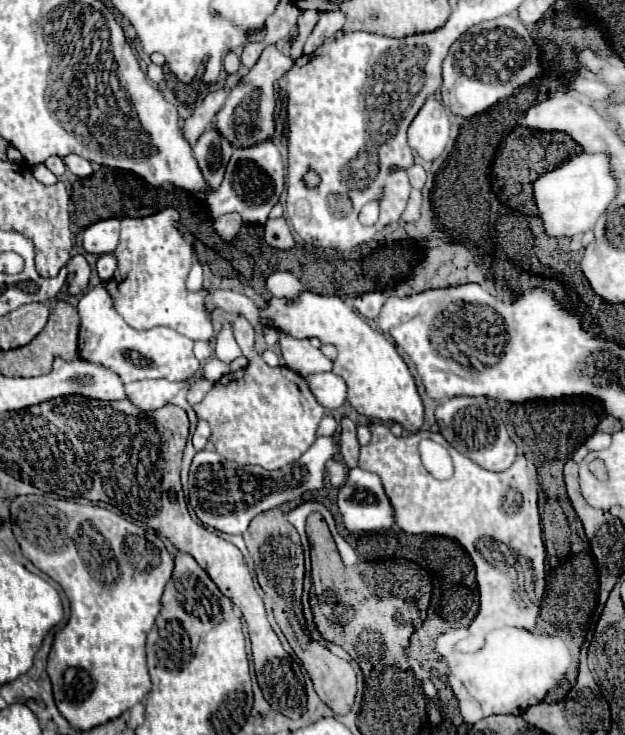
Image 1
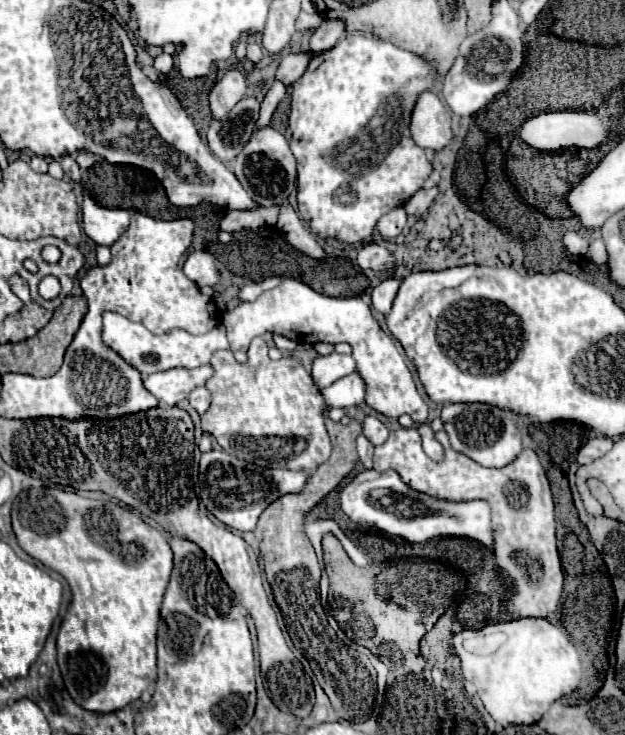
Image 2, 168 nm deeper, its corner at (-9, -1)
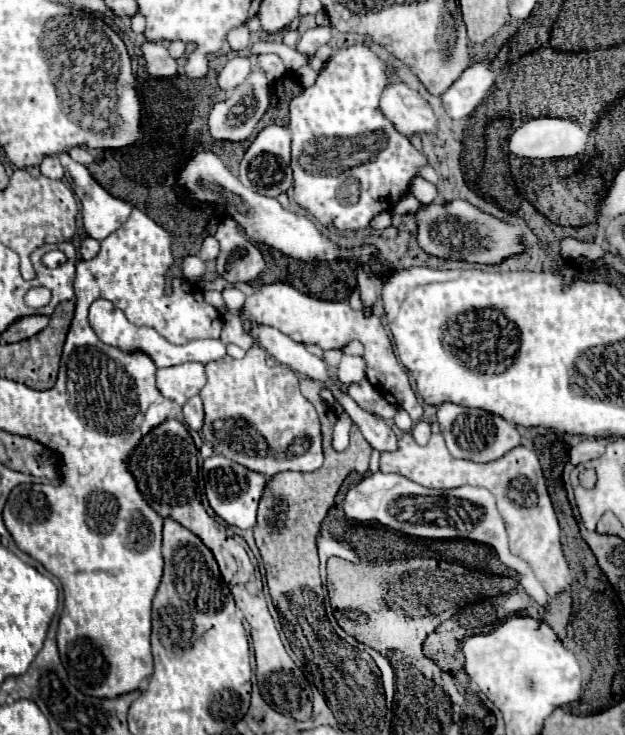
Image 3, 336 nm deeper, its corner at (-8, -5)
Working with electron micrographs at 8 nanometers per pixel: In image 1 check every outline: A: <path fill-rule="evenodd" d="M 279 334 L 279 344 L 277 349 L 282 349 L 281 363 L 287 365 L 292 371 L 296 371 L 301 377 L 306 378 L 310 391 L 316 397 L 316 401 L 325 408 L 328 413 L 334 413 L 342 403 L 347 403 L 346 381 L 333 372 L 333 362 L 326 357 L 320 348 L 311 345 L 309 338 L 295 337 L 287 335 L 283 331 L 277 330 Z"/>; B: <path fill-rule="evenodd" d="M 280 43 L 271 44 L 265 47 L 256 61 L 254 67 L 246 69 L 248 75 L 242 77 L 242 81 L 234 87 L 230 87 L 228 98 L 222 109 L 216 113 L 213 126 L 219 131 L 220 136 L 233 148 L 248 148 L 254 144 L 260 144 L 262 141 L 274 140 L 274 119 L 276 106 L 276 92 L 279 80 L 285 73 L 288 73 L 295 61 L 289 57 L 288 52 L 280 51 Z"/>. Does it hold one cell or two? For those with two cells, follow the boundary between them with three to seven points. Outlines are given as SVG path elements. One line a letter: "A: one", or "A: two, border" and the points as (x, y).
A: two, border (332, 372), (316, 372), (305, 377)
B: one

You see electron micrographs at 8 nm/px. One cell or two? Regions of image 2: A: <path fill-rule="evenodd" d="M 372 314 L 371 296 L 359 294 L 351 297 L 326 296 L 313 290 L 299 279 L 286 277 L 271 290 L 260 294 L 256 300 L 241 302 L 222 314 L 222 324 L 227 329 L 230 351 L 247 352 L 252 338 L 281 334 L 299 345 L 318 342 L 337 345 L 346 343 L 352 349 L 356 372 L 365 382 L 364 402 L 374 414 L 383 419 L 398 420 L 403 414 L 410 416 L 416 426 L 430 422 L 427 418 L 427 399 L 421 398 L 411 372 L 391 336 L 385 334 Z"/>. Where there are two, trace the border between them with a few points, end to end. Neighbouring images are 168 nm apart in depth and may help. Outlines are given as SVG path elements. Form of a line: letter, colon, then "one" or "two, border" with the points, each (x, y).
A: one

